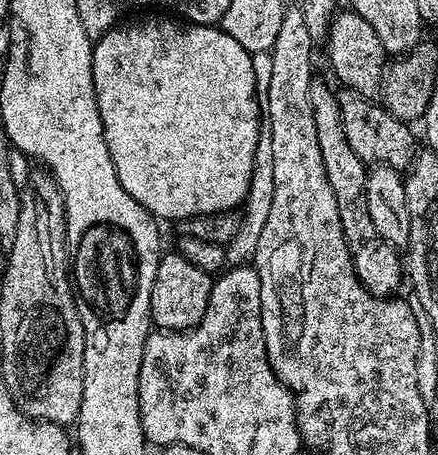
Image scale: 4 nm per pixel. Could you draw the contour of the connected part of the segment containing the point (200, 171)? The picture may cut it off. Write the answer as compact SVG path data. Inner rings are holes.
M145 20L142 24L133 25L125 23L118 23L104 32L101 39L93 45L93 85L97 95L97 105L107 146L111 150L115 174L123 190L127 190L127 194L131 194L131 198L135 198L135 202L139 202L148 212L152 212L154 217L162 221L170 220L170 222L186 220L199 214L232 212L238 206L244 205L256 156L259 153L257 143L260 140L262 143L263 140L263 108L256 92L251 53L243 50L243 46L235 42L235 38L231 38L217 26L182 26L180 23L168 24L165 20Z

